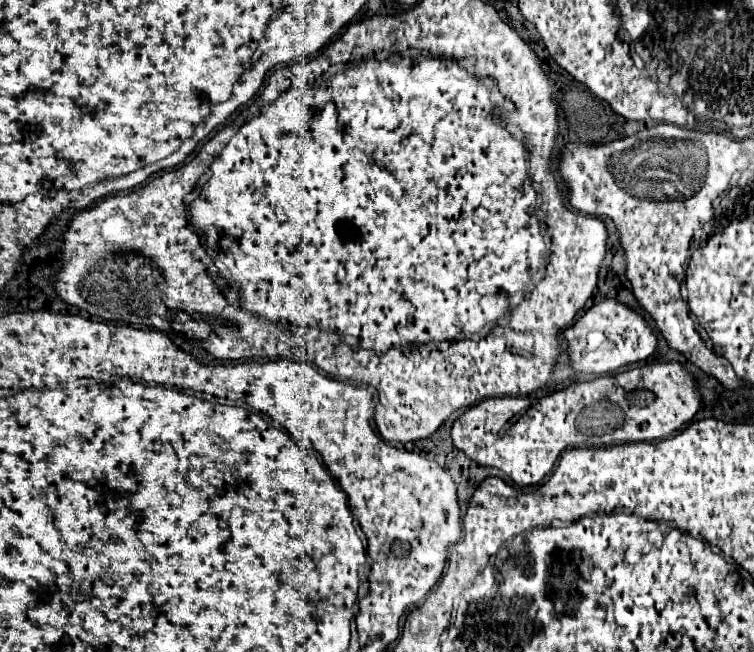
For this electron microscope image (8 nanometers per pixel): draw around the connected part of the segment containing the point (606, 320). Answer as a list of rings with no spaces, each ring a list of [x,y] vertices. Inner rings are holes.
[[[606,299],[602,303],[592,305],[574,325],[564,329],[564,339],[568,343],[572,369],[578,373],[592,375],[612,373],[620,367],[644,361],[656,349],[656,337],[648,323],[616,299]]]

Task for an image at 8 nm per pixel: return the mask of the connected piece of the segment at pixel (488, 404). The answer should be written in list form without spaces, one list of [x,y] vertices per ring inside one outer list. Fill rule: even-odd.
[[[656,363],[644,365],[620,375],[598,377],[594,381],[576,383],[552,395],[538,399],[528,411],[524,411],[524,401],[516,399],[486,399],[474,407],[470,407],[462,417],[458,417],[452,425],[452,439],[456,449],[464,451],[472,461],[486,467],[496,467],[504,471],[516,485],[528,487],[540,483],[556,463],[556,457],[570,447],[602,447],[602,445],[620,445],[620,443],[636,443],[636,441],[658,441],[670,437],[670,433],[678,431],[686,425],[694,413],[700,409],[700,389],[690,373],[684,371],[678,363]],[[590,421],[584,435],[576,429],[576,423]]]

